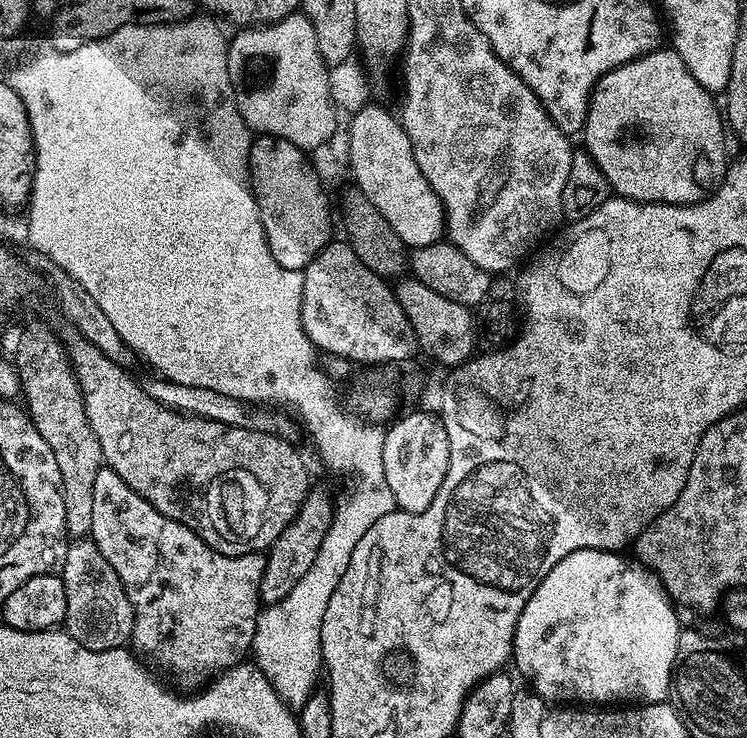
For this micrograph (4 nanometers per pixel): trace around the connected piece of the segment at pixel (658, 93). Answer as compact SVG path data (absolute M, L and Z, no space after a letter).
M661 46L654 52L647 52L646 55L639 56L637 60L631 60L614 70L610 70L594 86L592 99L588 101L588 113L582 129L582 137L584 136L583 151L587 152L589 158L596 163L598 170L602 170L609 189L617 197L626 200L638 200L641 204L698 204L701 200L707 200L720 187L720 182L723 180L725 172L728 171L730 163L728 148L724 145L726 121L717 101L715 104L712 100L715 100L713 93L707 92L694 78L694 74L690 74L686 62L682 62L680 55L671 47Z

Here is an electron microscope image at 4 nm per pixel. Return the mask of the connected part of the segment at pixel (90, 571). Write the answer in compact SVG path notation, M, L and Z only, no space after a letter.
M76 538L68 545L62 579L66 586L68 615L63 627L86 650L114 650L125 647L132 639L136 611L114 566L102 558L96 543L90 538Z

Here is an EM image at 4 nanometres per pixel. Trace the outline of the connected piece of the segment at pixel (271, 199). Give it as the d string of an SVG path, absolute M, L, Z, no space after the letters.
M257 135L252 142L248 155L248 167L252 181L252 193L260 207L260 221L266 234L266 242L270 246L270 254L274 254L274 262L278 266L286 266L286 270L303 270L309 262L322 251L333 239L332 212L328 209L328 196L320 185L320 176L312 169L307 160L305 149L294 146L286 138Z

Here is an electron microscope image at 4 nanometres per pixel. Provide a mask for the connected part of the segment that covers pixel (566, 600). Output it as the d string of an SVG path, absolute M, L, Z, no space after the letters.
M589 548L578 550L574 554L562 558L562 562L558 562L558 566L554 566L554 570L550 570L550 574L546 574L546 578L542 578L542 582L536 587L534 594L530 594L530 602L526 602L526 606L518 618L518 626L514 630L510 660L513 665L516 663L517 670L529 680L527 683L530 685L531 691L545 702L551 702L551 700L556 700L552 702L579 702L584 706L616 706L621 702L635 702L640 706L663 704L669 699L672 691L678 638L682 631L676 617L676 610L677 605L665 590L663 582L635 559L627 560L620 552L603 552Z

